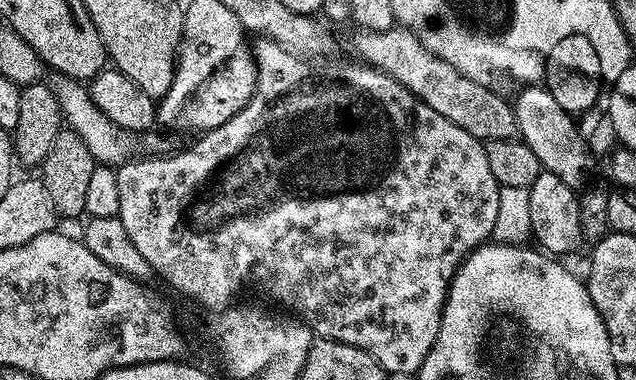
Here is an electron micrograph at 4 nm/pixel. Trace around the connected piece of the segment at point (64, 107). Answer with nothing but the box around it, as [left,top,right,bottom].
[51,76,170,167]

